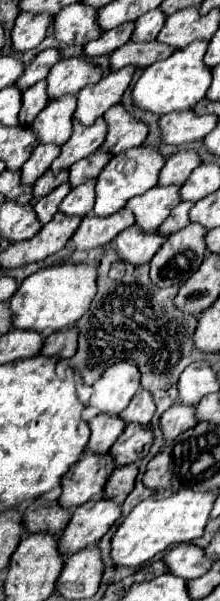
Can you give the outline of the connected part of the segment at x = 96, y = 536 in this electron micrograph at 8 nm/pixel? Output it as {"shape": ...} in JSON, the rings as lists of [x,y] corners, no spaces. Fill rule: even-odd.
{"shape":[[[89,500],[73,510],[73,518],[59,536],[59,552],[71,556],[83,548],[93,548],[111,524],[121,516],[121,506],[111,500]]]}

